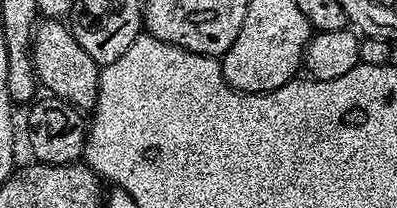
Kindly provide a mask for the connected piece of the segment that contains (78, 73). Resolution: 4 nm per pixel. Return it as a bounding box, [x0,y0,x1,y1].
[30,20,100,110]

